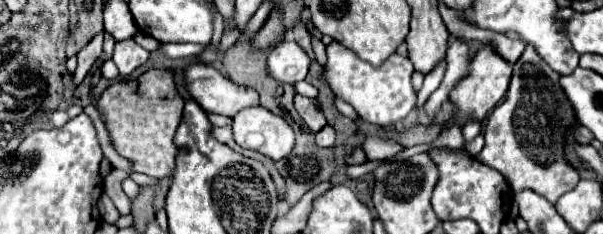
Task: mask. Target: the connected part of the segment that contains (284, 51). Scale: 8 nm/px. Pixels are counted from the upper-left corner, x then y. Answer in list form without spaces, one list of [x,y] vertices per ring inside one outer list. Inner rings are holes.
[[[294,39],[280,41],[268,55],[268,73],[282,83],[306,79],[310,59]]]

